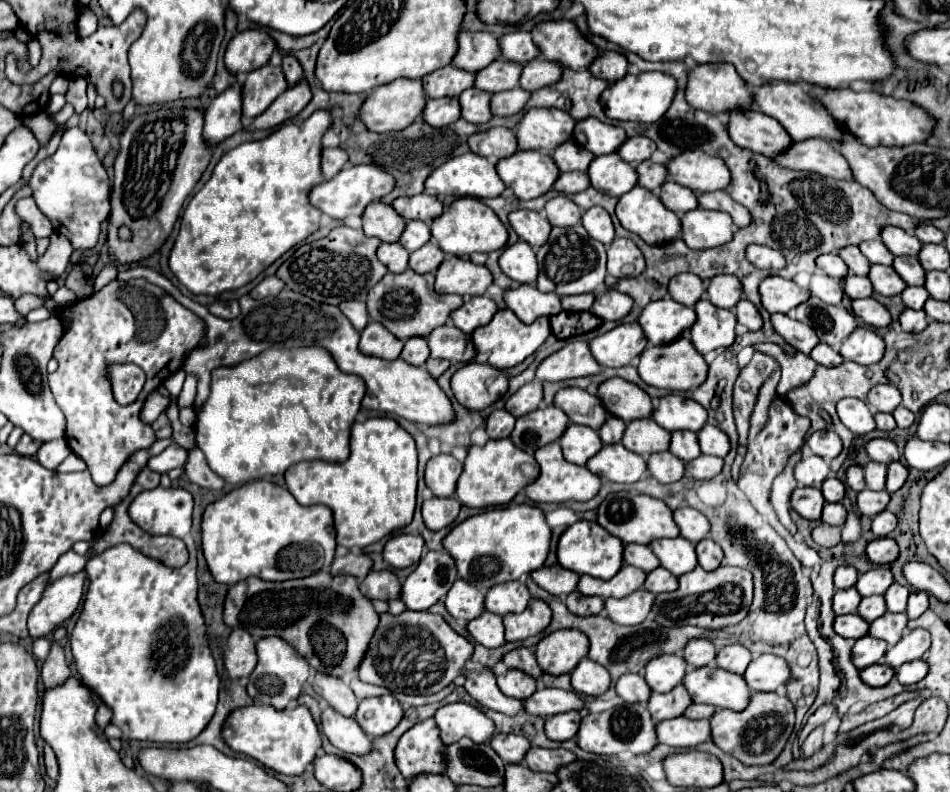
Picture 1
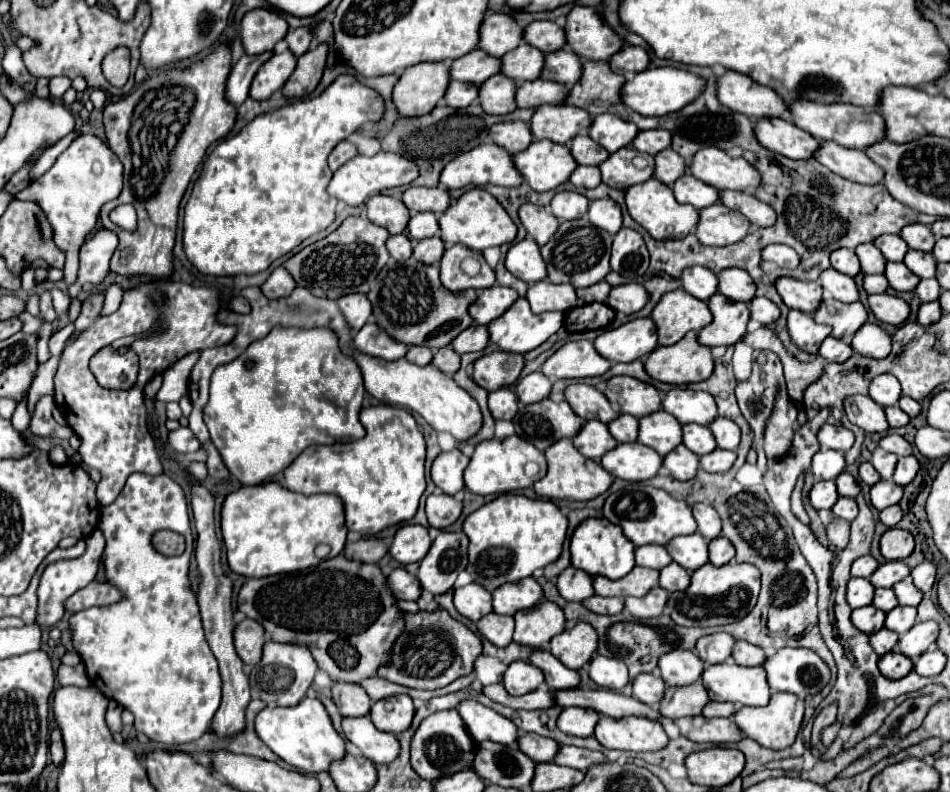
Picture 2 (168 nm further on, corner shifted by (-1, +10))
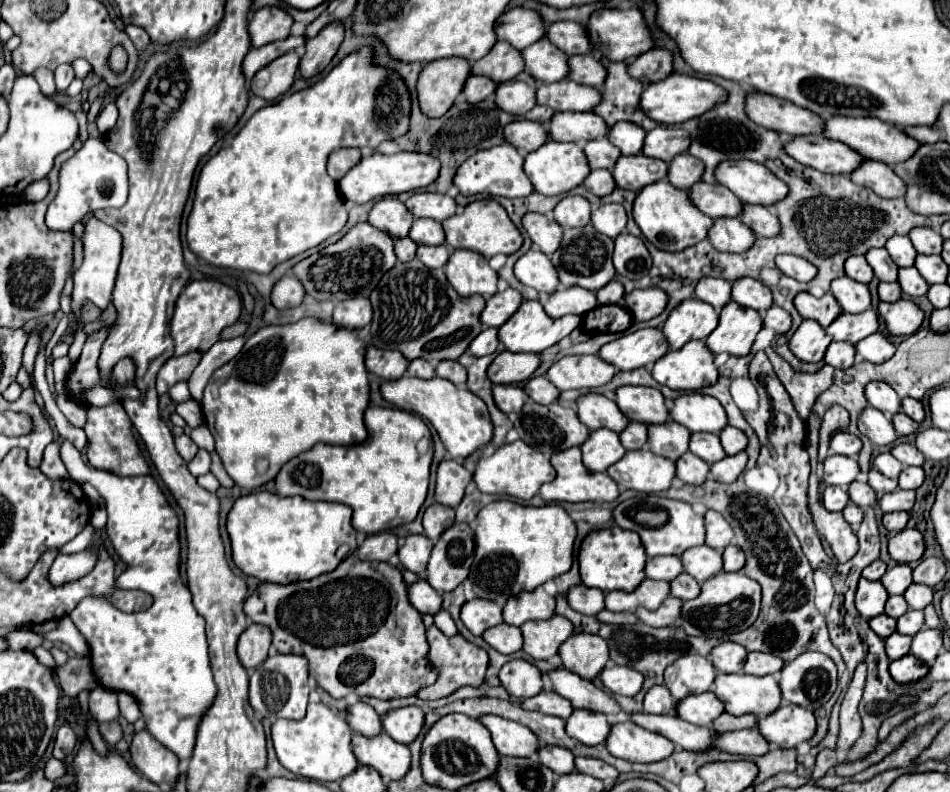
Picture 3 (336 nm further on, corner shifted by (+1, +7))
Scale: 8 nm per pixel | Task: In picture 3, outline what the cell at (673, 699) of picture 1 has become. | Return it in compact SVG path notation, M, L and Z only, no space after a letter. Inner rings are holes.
M710 691L700 695L688 695L686 699L676 703L676 715L682 721L694 725L710 725L710 721L714 721L722 711L724 711L722 701Z

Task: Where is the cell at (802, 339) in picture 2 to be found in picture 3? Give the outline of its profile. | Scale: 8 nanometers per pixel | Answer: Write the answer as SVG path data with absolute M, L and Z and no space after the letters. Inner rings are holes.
M804 319L796 329L796 333L792 335L788 347L800 361L816 363L824 357L824 351L830 345L830 341L832 339L824 333L824 329L816 321Z

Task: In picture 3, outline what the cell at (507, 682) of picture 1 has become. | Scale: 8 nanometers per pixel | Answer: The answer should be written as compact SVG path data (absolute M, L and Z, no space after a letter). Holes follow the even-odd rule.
M514 659L500 669L500 683L510 697L528 699L542 691L542 673L536 665L524 659Z

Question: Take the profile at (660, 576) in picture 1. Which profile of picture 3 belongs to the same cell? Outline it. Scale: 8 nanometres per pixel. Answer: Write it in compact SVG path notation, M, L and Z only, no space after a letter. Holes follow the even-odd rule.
M680 573L674 581L670 581L670 595L682 601L694 599L700 593L700 583L696 583L688 573Z

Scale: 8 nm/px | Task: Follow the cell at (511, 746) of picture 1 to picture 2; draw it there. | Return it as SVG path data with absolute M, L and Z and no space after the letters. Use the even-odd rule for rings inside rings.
M528 732L520 734L518 746L526 756L534 758L534 762L538 762L538 764L552 762L554 756L560 750L560 744L554 742L552 738L544 738L544 736L538 736L538 734L528 734Z

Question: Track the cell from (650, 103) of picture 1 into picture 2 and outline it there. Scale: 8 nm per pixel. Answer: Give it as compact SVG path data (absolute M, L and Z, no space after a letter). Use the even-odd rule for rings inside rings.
M670 66L648 68L622 86L622 102L642 116L666 116L670 112L682 110L682 106L688 106L694 98L698 98L698 94L702 94L704 88L706 80L692 72L676 70Z

